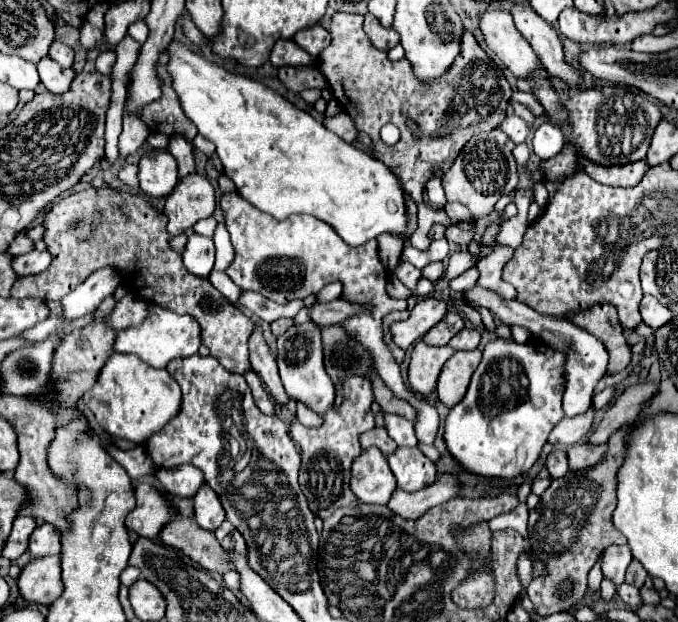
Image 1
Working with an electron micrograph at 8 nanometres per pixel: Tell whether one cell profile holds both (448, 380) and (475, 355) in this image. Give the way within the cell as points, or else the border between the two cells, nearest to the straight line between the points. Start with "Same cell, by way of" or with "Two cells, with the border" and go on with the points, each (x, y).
Same cell, by way of (463, 366)

